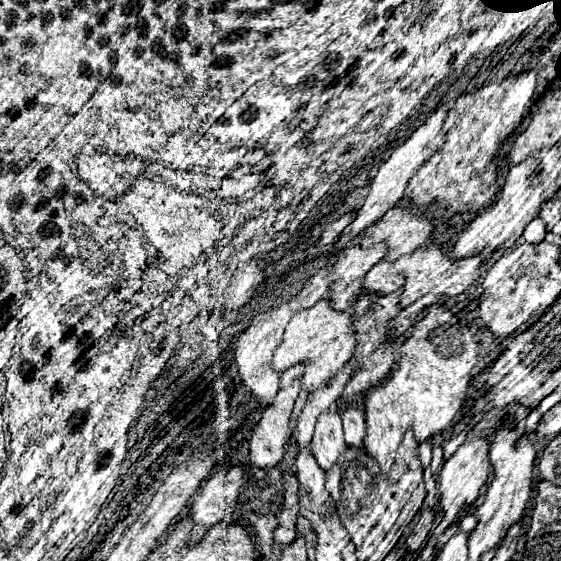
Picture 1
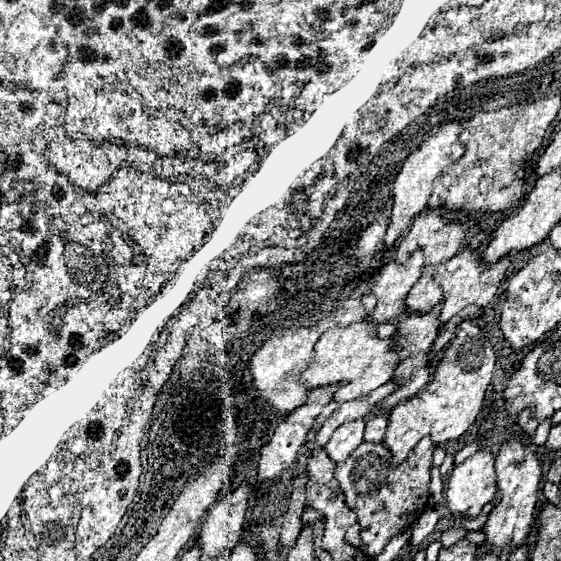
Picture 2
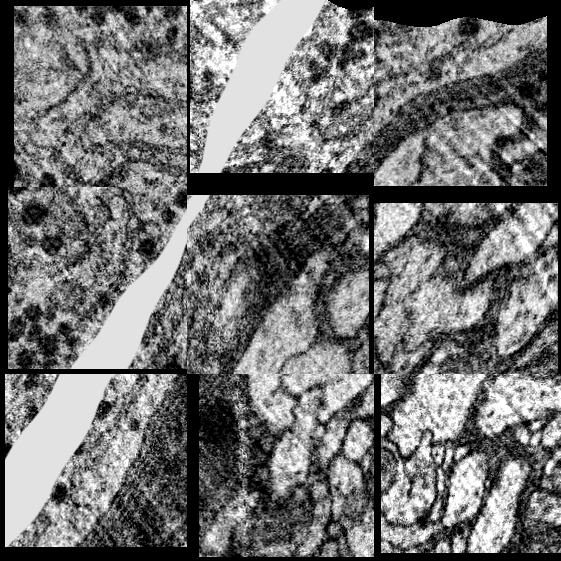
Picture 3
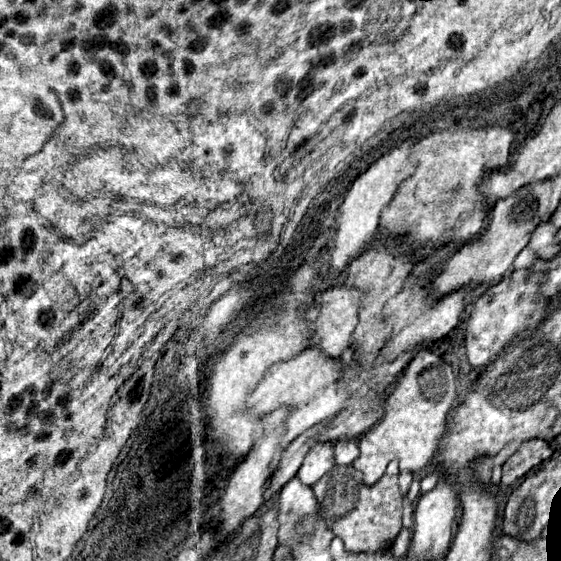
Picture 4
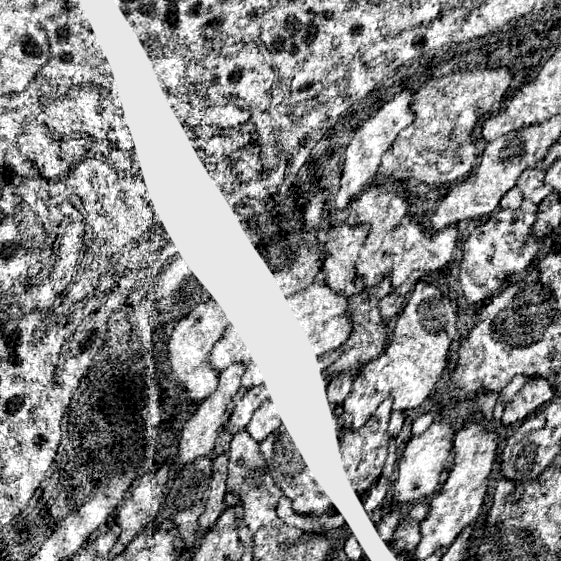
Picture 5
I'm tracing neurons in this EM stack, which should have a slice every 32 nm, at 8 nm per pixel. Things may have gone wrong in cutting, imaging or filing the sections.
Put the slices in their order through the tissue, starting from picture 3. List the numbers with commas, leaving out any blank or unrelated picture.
3, 4, 5, 1, 2

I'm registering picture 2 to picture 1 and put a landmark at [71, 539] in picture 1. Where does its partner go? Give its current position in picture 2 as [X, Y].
[97, 536]

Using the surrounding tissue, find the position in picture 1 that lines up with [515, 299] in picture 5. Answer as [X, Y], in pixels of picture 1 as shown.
[539, 329]

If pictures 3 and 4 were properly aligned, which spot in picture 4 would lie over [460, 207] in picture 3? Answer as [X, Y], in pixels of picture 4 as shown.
[420, 227]

